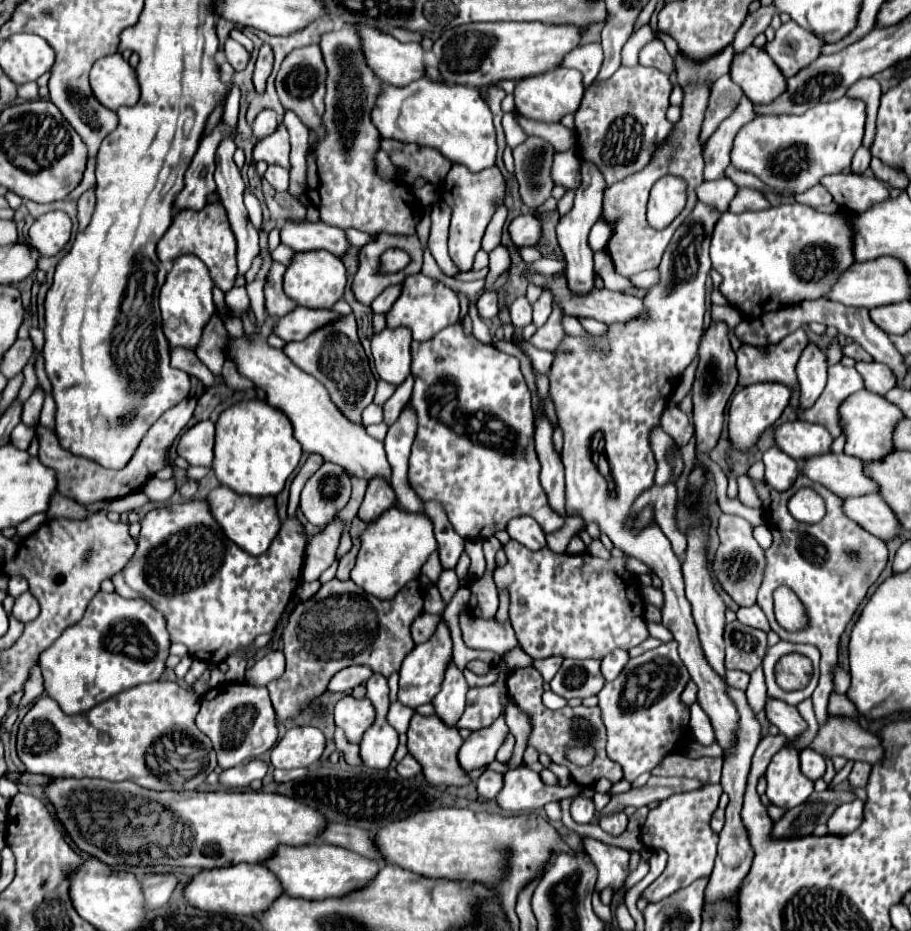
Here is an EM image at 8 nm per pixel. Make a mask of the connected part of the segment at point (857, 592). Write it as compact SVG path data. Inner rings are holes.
M800 475L792 489L784 493L776 493L764 479L752 479L756 485L756 493L762 499L762 511L766 517L766 525L770 527L770 533L774 537L774 543L770 549L766 549L766 561L768 565L764 567L764 581L758 589L758 605L764 609L772 631L780 635L782 641L790 643L810 643L820 649L822 659L820 659L820 683L816 691L812 693L812 705L814 713L818 719L818 725L824 725L828 721L828 697L832 693L832 667L838 663L838 641L840 635L844 633L846 625L850 623L852 615L860 607L862 599L866 597L870 585L878 579L882 569L888 563L888 549L886 543L868 533L866 529L860 529L856 521L844 517L844 509L840 509L842 499L832 495L830 489L824 489L824 485L816 485L814 481L808 481L808 477ZM800 487L812 487L816 489L822 499L826 501L826 515L818 523L802 523L796 521L788 513L788 499L796 493ZM786 585L790 587L800 601L804 603L808 617L810 617L810 627L806 631L798 633L788 633L776 621L774 614L772 593L780 587Z

